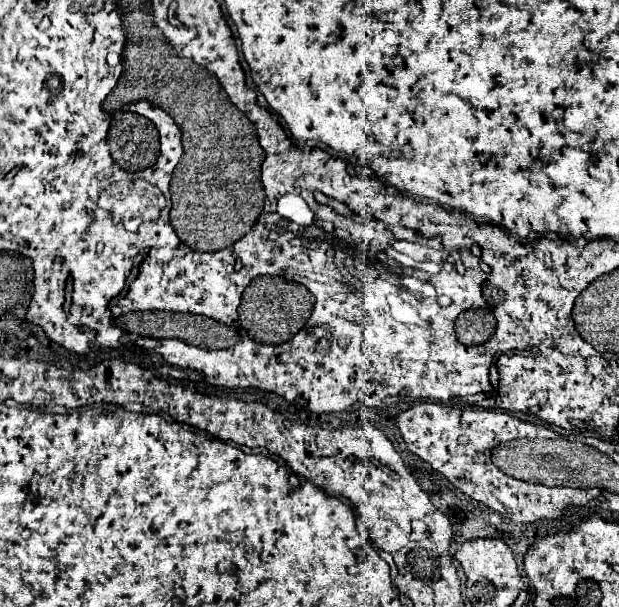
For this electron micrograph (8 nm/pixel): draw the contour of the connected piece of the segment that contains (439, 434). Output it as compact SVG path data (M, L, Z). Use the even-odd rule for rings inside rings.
M418 403L396 417L396 423L402 431L402 437L408 445L408 451L424 459L432 465L434 471L442 473L454 487L472 499L484 503L496 513L520 519L520 523L532 523L536 519L556 519L562 515L566 505L582 505L582 491L569 487L547 487L536 483L522 483L500 471L492 463L492 449L500 443L514 441L520 437L528 439L554 439L558 433L544 427L534 425L522 419L516 419L502 411L472 411L472 409L450 409L438 403ZM560 493L567 493L566 497Z

